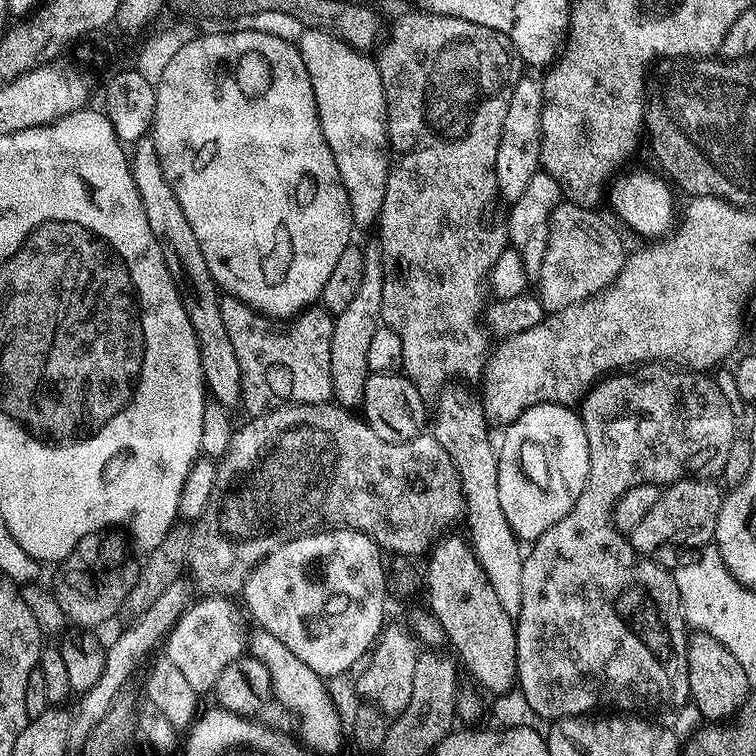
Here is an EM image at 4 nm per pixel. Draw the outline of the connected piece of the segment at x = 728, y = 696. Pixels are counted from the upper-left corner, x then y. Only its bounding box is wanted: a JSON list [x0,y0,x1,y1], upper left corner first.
[688,631,750,722]

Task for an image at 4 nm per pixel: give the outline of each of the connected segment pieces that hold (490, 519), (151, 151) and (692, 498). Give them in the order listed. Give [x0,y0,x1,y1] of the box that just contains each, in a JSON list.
[[430,382,525,617],[130,138,242,409],[630,478,722,570]]

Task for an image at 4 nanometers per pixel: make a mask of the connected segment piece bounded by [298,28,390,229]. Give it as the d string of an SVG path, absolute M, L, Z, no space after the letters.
M310 28L300 34L302 66L306 66L310 86L314 86L322 134L326 134L330 154L334 154L342 186L346 186L353 225L357 229L373 227L386 198L390 163L388 99L382 90L380 71L371 55L366 56L329 31Z

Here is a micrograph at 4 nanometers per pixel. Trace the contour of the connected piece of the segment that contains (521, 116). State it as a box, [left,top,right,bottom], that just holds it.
[496,78,544,202]

